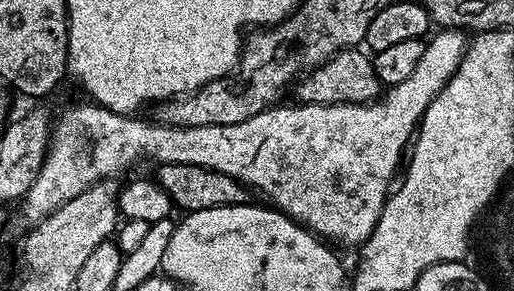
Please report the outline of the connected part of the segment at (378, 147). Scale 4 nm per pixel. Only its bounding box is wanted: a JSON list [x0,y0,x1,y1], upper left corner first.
[24,28,468,247]

